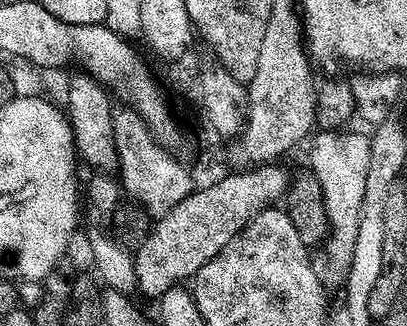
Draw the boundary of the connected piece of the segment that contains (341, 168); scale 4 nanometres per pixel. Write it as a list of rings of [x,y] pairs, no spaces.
[[[329,128],[325,132],[318,132],[310,139],[309,166],[310,173],[322,186],[322,196],[325,200],[326,216],[329,218],[330,228],[328,238],[323,249],[327,252],[327,266],[331,270],[345,272],[351,267],[353,246],[356,244],[357,228],[360,227],[361,208],[364,204],[365,180],[368,179],[369,160],[371,159],[372,137],[361,132],[347,130],[351,128]]]

